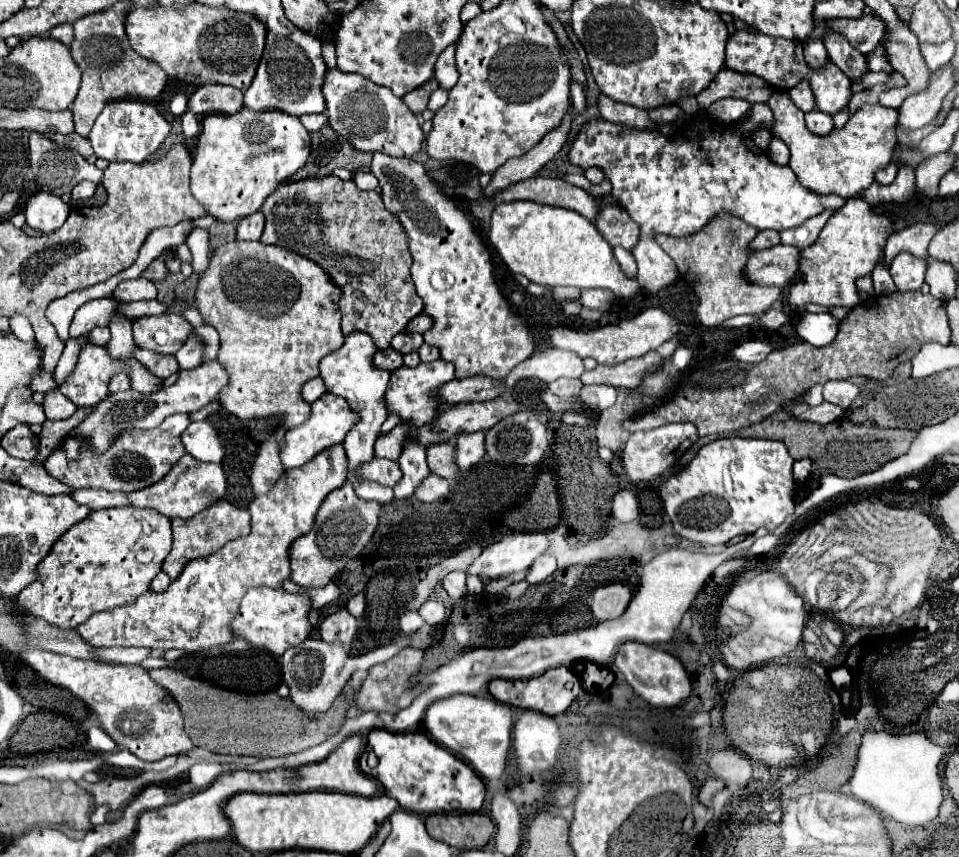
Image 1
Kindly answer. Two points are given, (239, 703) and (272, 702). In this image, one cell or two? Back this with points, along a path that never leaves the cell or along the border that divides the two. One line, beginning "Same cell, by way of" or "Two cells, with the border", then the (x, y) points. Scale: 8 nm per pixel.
Same cell, by way of (255, 704)

